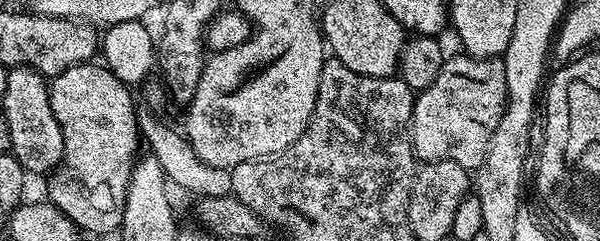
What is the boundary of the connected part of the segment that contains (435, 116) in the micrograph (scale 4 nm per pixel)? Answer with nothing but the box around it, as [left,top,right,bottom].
[410,53,506,169]

